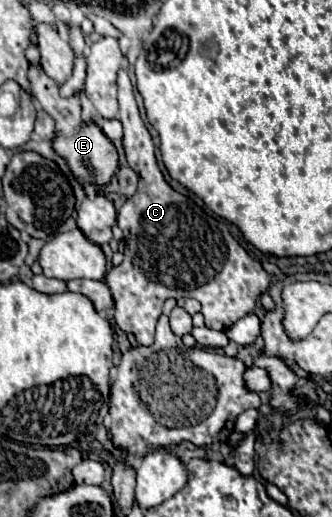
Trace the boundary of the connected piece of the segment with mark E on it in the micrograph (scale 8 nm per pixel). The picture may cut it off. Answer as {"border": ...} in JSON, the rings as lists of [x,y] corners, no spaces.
{"border":[[[31,65],[31,69],[29,69],[29,81],[31,81],[33,95],[37,97],[37,101],[41,103],[41,107],[55,121],[55,137],[51,139],[53,151],[67,161],[73,177],[77,179],[77,183],[81,187],[85,187],[87,183],[91,183],[97,189],[105,189],[111,183],[111,179],[117,175],[119,155],[117,155],[115,145],[103,135],[103,131],[93,121],[87,121],[83,117],[81,93],[73,93],[67,99],[59,97],[59,85],[53,79],[49,79],[47,73],[39,65]]]}

